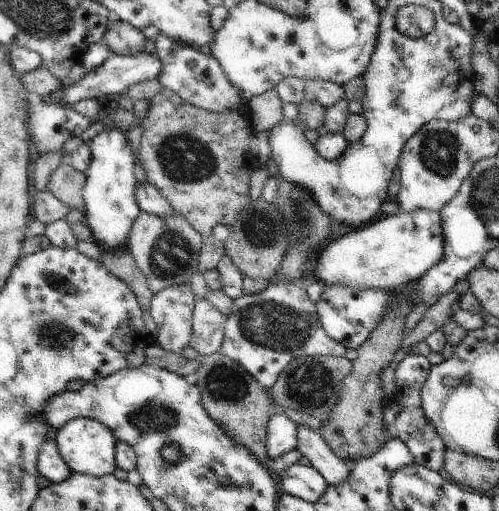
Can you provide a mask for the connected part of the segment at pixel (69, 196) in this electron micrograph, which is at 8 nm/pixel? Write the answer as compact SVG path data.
M67 161L60 164L50 176L48 191L72 209L79 209L85 215L83 189L87 180L85 172L76 171Z

